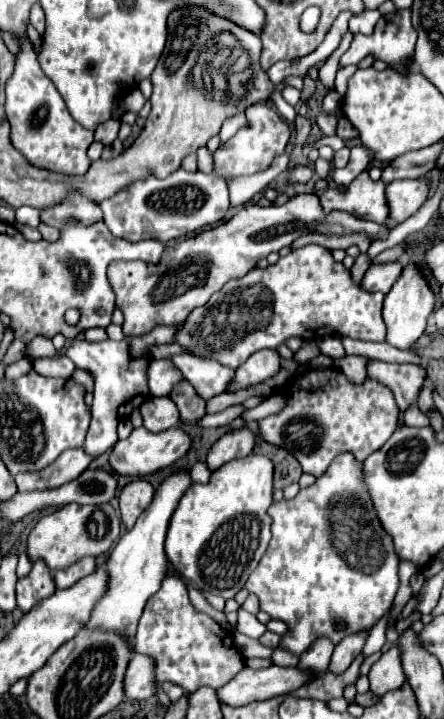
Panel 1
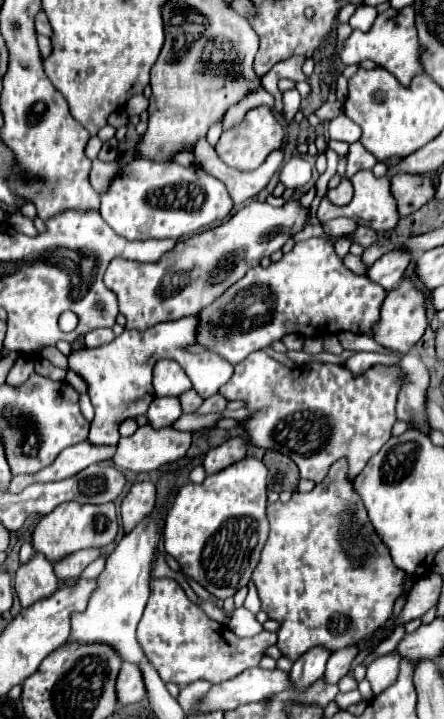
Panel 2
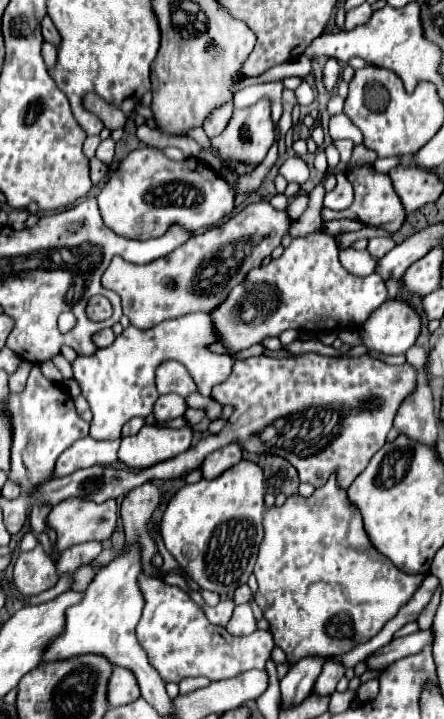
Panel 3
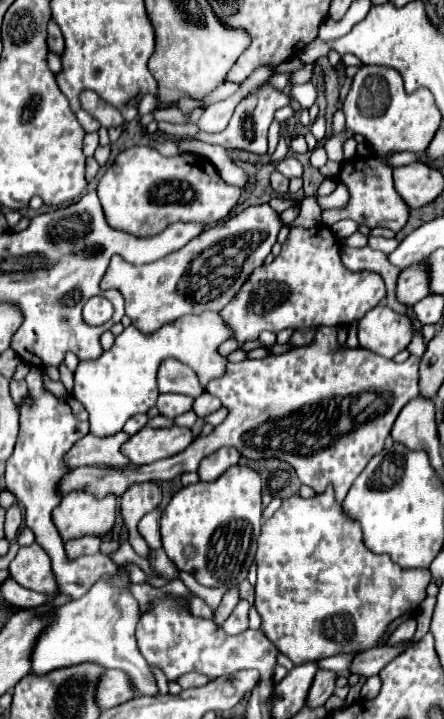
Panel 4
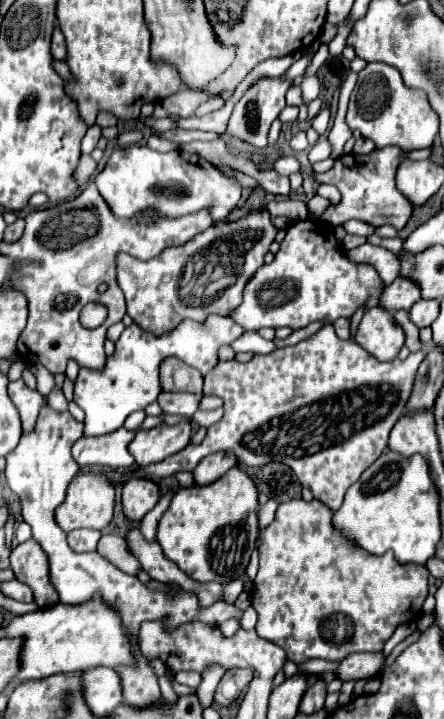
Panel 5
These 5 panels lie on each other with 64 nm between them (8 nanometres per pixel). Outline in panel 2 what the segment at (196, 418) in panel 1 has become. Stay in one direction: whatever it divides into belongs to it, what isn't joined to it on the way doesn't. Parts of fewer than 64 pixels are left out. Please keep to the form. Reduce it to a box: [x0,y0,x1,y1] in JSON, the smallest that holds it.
[178,390,204,414]

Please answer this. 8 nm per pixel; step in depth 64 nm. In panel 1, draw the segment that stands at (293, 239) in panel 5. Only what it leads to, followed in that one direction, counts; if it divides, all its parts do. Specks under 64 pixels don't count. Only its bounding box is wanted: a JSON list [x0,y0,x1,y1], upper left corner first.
[174,244,386,370]

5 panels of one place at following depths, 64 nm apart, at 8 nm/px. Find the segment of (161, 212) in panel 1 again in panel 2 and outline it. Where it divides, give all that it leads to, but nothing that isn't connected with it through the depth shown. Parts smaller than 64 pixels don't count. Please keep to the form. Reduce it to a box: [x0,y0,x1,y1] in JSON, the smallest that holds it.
[100,160,232,240]

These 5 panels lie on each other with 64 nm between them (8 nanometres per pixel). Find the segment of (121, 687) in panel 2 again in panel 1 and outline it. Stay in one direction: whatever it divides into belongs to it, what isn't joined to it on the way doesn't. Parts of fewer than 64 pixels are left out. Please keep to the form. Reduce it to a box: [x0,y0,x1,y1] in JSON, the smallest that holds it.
[124,654,158,700]

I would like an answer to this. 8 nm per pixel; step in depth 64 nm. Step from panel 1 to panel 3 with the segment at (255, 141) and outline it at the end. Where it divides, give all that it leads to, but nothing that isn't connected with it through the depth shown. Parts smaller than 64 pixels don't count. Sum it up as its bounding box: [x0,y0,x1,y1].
[212,100,278,166]

